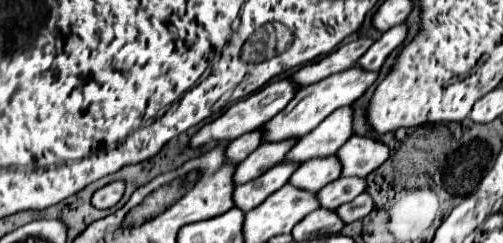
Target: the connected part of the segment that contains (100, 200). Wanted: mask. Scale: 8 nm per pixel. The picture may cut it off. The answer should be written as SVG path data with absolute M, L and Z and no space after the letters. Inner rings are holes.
M110 182L104 188L96 190L90 202L94 204L94 208L112 208L118 204L122 194L124 194L124 182Z

